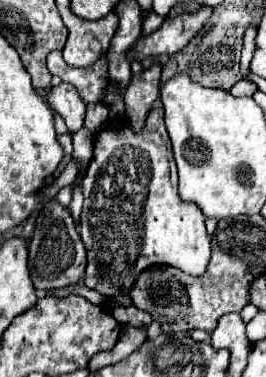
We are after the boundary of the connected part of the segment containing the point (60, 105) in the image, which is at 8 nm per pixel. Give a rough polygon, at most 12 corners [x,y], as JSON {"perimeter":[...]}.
{"perimeter":[[70,83],[52,87],[50,109],[70,133],[84,125],[86,105]]}

